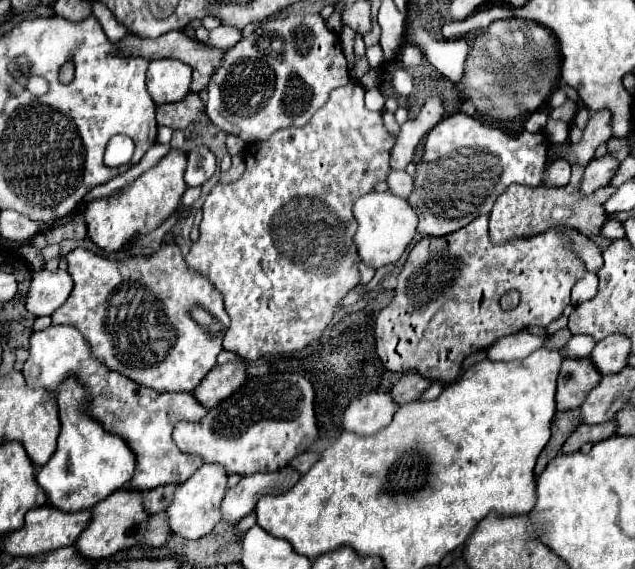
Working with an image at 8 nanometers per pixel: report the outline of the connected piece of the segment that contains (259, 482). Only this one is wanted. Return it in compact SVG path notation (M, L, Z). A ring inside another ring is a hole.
M284 467L274 473L246 475L236 487L228 489L220 509L222 521L238 523L244 515L252 513L262 495L280 495L290 491L302 475L294 467Z

